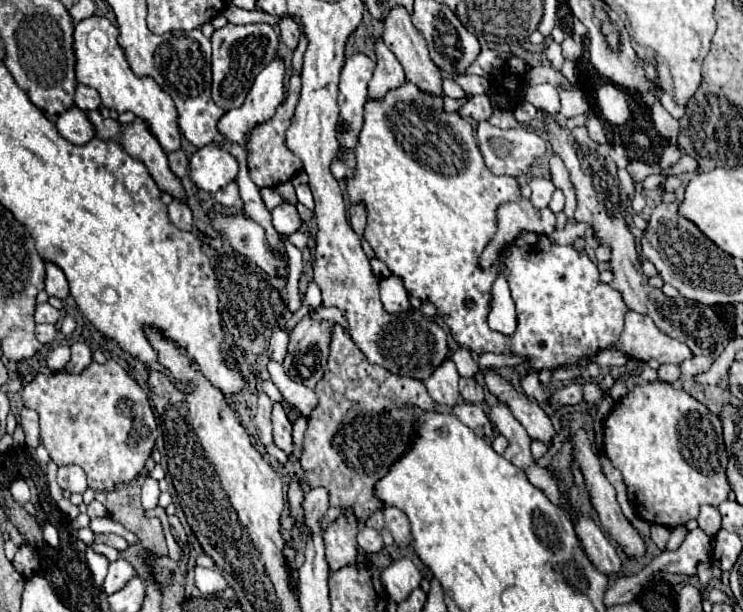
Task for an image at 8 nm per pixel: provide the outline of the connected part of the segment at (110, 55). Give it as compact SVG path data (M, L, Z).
M89 17L81 23L75 23L75 55L77 55L77 81L83 85L89 85L93 89L99 91L101 95L101 105L107 109L113 109L117 113L125 113L125 111L133 111L139 119L143 119L151 131L151 135L159 141L159 145L163 147L165 153L173 153L179 149L181 145L181 131L179 131L179 123L177 123L177 109L171 101L171 97L167 97L167 93L163 93L159 89L159 85L155 85L155 81L151 81L151 77L137 77L131 73L123 49L117 43L117 27L111 25L105 17Z

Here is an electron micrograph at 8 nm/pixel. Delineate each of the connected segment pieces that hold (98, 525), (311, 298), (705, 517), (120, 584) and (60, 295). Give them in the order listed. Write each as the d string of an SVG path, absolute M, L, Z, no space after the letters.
M109 515L107 517L99 517L99 519L91 519L89 527L91 527L93 533L117 533L117 535L125 537L133 545L139 545L141 543L141 539L135 533L131 533L129 529L125 529L121 523L113 521Z
M311 281L309 283L309 287L307 287L307 293L305 293L305 299L303 299L303 305L301 305L301 309L293 315L293 319L289 321L289 325L287 325L287 329L295 323L295 321L299 321L305 313L309 313L309 307L313 307L311 303L321 303L321 289L319 289L319 285L315 283L315 281Z
M703 505L701 513L699 513L699 529L709 535L709 537L715 537L715 533L721 529L721 517L719 517L719 511L711 505Z
M119 559L119 561L113 561L109 565L109 573L105 577L105 583L103 583L103 591L105 595L113 595L115 591L123 589L125 583L129 583L135 575L135 567L125 561L125 559Z
M45 263L45 291L47 291L49 297L57 297L57 299L63 299L63 301L69 297L67 277L57 265Z

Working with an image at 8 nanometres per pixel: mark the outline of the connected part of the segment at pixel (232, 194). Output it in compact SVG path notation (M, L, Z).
M235 181L229 183L229 185L225 185L223 189L219 189L219 191L215 193L215 201L221 203L221 205L225 205L225 207L237 209L237 211L243 209L243 201L241 201L241 197L239 197L239 187L237 187Z

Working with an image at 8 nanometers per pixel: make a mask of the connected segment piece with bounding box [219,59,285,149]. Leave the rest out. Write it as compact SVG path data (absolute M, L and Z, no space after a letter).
M281 59L273 61L271 65L267 65L267 67L259 73L259 77L255 77L255 85L251 87L245 103L243 103L239 109L229 109L229 111L219 119L219 133L225 137L225 141L237 143L237 145L241 145L243 149L247 149L251 131L253 131L257 125L263 125L265 121L269 121L269 119L275 115L275 111L277 111L277 107L281 105L281 101L283 101L283 93L285 93L285 89L283 89L283 73L285 73L285 67L283 67L283 61L281 61Z

